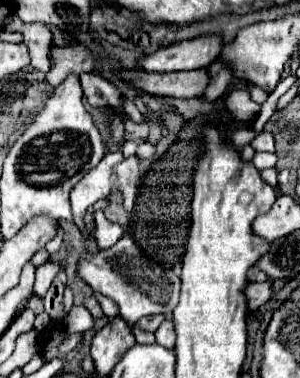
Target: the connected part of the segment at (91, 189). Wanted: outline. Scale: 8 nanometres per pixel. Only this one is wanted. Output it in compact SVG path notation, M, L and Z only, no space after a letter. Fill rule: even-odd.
M115 151L115 153L107 153L101 163L89 171L89 175L85 175L85 179L81 179L73 191L71 191L71 207L73 207L73 213L77 215L77 225L79 225L79 219L81 215L85 215L85 209L89 209L93 203L97 203L99 199L103 197L109 197L111 193L121 193L123 197L123 207L125 209L131 209L133 203L135 203L135 195L137 195L137 183L141 179L141 159L137 155L131 155L131 157L123 157L121 151Z

